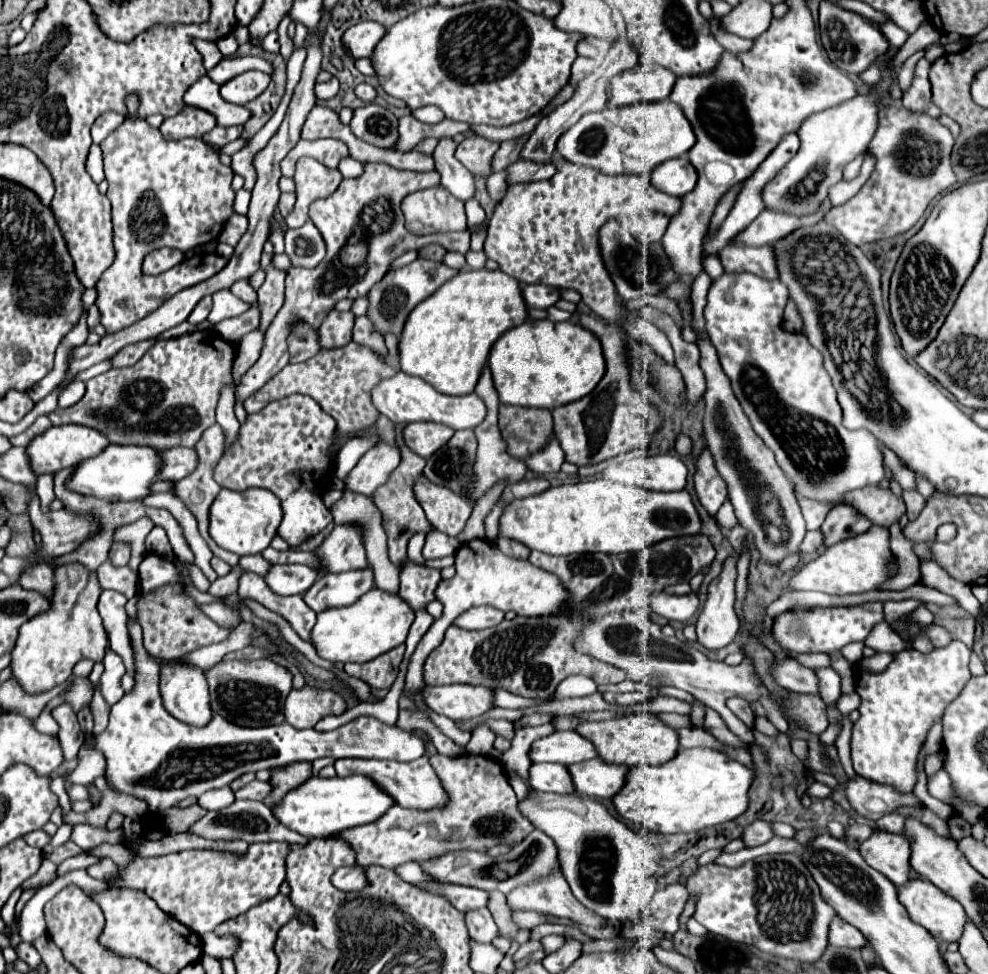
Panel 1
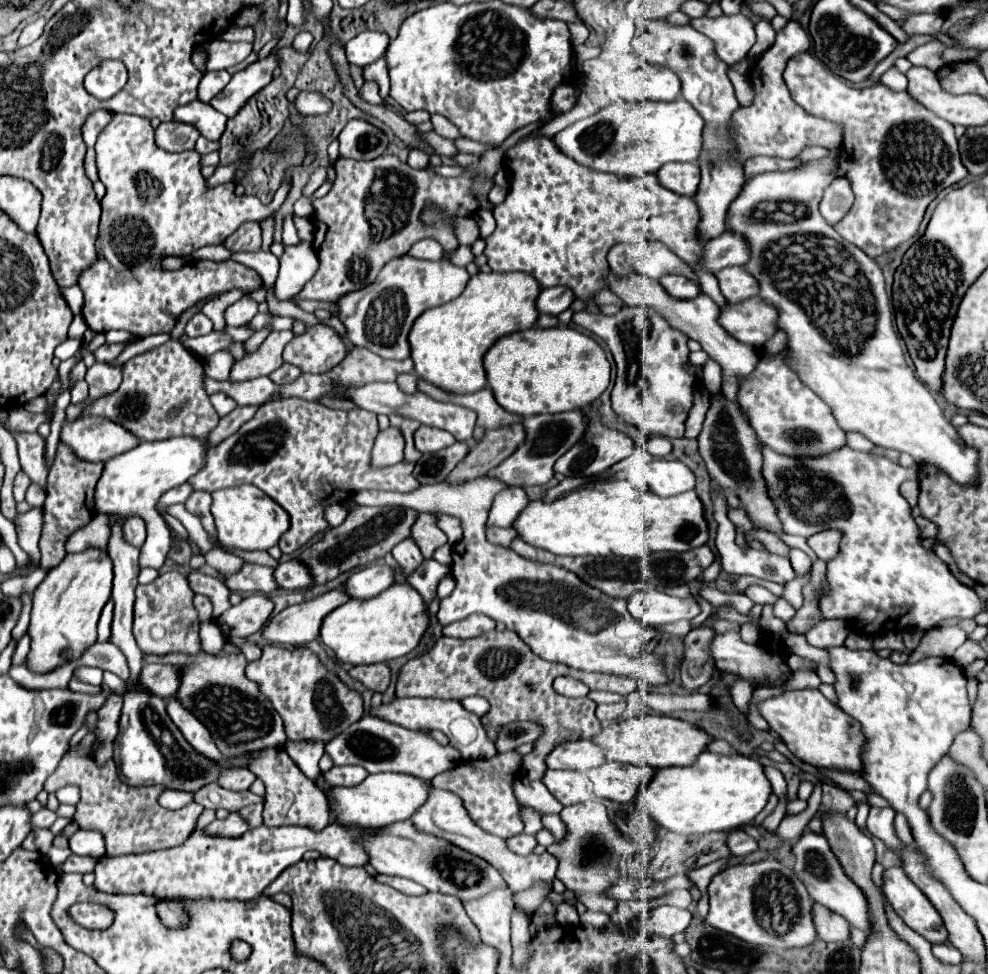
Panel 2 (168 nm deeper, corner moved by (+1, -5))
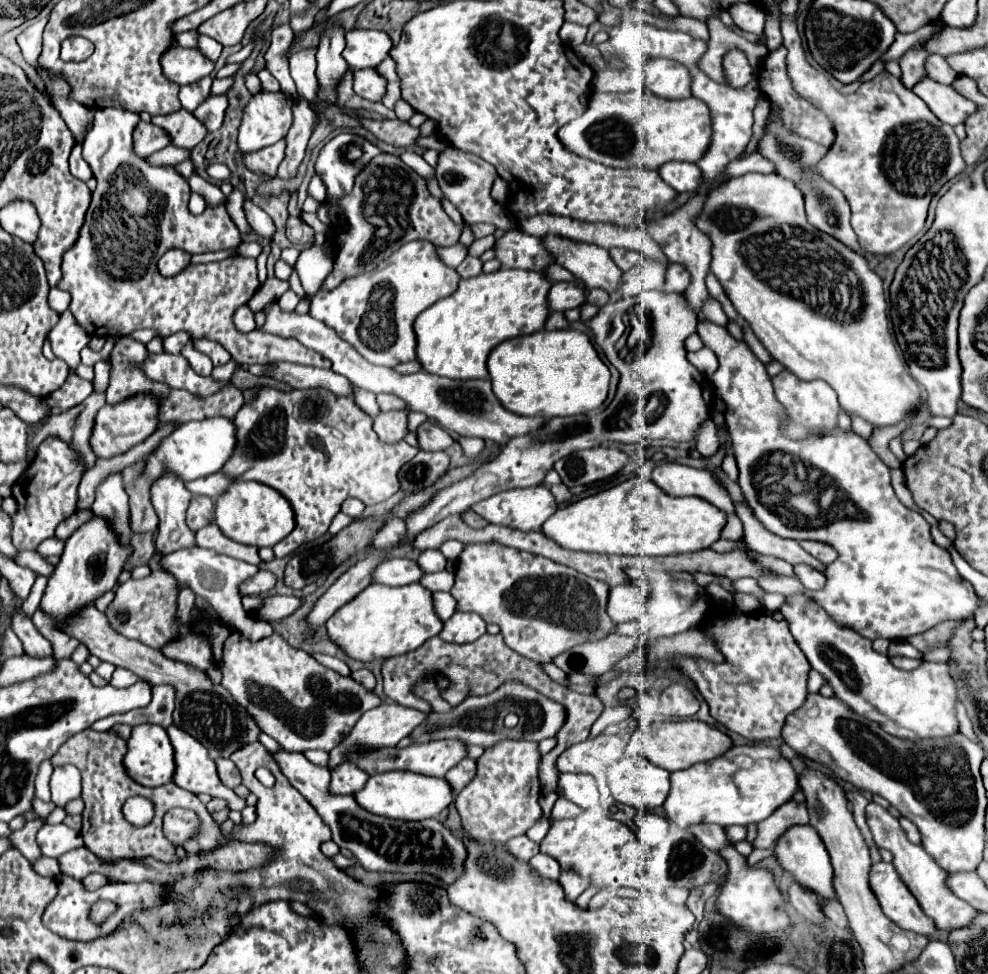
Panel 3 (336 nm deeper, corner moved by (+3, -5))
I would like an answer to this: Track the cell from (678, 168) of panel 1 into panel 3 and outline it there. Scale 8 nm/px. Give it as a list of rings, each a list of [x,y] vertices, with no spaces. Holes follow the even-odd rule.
[[[668,162],[660,170],[662,180],[672,186],[678,194],[694,192],[700,186],[700,170],[690,162]]]

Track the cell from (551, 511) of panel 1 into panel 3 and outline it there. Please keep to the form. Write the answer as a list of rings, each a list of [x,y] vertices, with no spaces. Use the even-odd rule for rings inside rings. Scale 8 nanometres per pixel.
[[[634,476],[626,482],[620,482],[614,488],[602,490],[594,496],[558,508],[542,524],[542,532],[558,546],[568,550],[622,554],[622,556],[668,556],[668,554],[682,554],[682,552],[696,552],[696,550],[710,548],[720,538],[720,530],[724,528],[724,524],[726,524],[726,516],[724,512],[718,512],[714,504],[696,496],[684,496],[684,498],[668,496],[650,478]]]

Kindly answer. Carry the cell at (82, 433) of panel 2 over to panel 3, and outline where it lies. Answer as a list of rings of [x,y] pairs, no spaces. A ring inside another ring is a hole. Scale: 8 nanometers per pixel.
[[[134,396],[118,406],[106,404],[94,422],[94,432],[90,436],[90,446],[96,458],[112,458],[128,452],[136,444],[144,442],[156,430],[156,398],[154,396]]]

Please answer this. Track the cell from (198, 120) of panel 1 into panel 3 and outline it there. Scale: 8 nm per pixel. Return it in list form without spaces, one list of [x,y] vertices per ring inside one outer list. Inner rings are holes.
[[[140,122],[134,130],[134,148],[140,156],[152,156],[154,152],[172,144],[170,134],[154,124]]]

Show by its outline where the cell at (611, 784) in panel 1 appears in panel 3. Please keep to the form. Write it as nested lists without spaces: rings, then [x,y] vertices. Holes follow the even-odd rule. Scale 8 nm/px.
[[[640,754],[624,758],[618,764],[614,764],[606,772],[604,784],[616,802],[634,806],[640,812],[662,806],[670,790],[668,772],[664,768],[650,764],[646,758],[644,758],[644,774],[642,774]]]

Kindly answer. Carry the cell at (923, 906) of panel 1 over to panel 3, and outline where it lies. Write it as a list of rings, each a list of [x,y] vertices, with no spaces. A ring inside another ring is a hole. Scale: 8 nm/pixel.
[[[886,862],[874,864],[870,872],[870,884],[872,884],[872,892],[880,900],[884,914],[888,914],[888,918],[894,920],[900,928],[916,934],[924,934],[928,938],[936,932],[934,920],[924,914],[914,894],[900,880],[892,864]]]

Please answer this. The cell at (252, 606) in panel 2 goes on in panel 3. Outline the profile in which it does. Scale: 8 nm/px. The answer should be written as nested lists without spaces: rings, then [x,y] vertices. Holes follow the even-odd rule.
[[[264,596],[260,612],[254,612],[252,618],[264,622],[276,622],[288,614],[292,614],[300,606],[296,596]]]

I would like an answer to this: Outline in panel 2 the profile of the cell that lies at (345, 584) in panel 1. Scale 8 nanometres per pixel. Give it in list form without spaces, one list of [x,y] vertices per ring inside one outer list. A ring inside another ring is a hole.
[[[372,564],[352,574],[346,582],[346,590],[352,598],[372,598],[382,590],[390,588],[392,584],[394,584],[394,568],[386,564]]]

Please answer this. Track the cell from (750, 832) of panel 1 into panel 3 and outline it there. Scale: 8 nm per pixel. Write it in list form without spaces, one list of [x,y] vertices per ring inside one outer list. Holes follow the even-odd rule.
[[[694,824],[692,834],[708,848],[714,852],[720,852],[722,848],[730,846],[730,840],[726,836],[726,830],[720,828],[718,824]]]

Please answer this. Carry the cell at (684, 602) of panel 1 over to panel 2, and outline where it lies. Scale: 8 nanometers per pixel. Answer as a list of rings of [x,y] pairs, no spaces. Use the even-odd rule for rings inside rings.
[[[652,586],[638,590],[628,600],[628,612],[646,626],[658,626],[674,620],[692,620],[700,614],[698,602],[690,598],[668,596]]]

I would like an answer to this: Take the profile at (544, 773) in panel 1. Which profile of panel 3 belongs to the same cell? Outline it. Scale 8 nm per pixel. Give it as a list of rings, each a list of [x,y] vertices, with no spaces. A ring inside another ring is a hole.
[[[560,774],[556,792],[558,792],[558,796],[562,796],[582,808],[590,808],[592,804],[598,802],[600,794],[598,794],[596,782],[590,784],[590,788],[588,788],[588,782],[594,782],[594,778],[590,774]]]

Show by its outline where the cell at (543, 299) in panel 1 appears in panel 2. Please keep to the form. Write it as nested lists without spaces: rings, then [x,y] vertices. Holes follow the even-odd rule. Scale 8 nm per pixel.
[[[554,286],[554,288],[544,288],[538,296],[538,312],[540,314],[552,314],[558,316],[560,312],[568,310],[570,304],[574,302],[574,292],[570,292],[570,288],[566,286]]]

